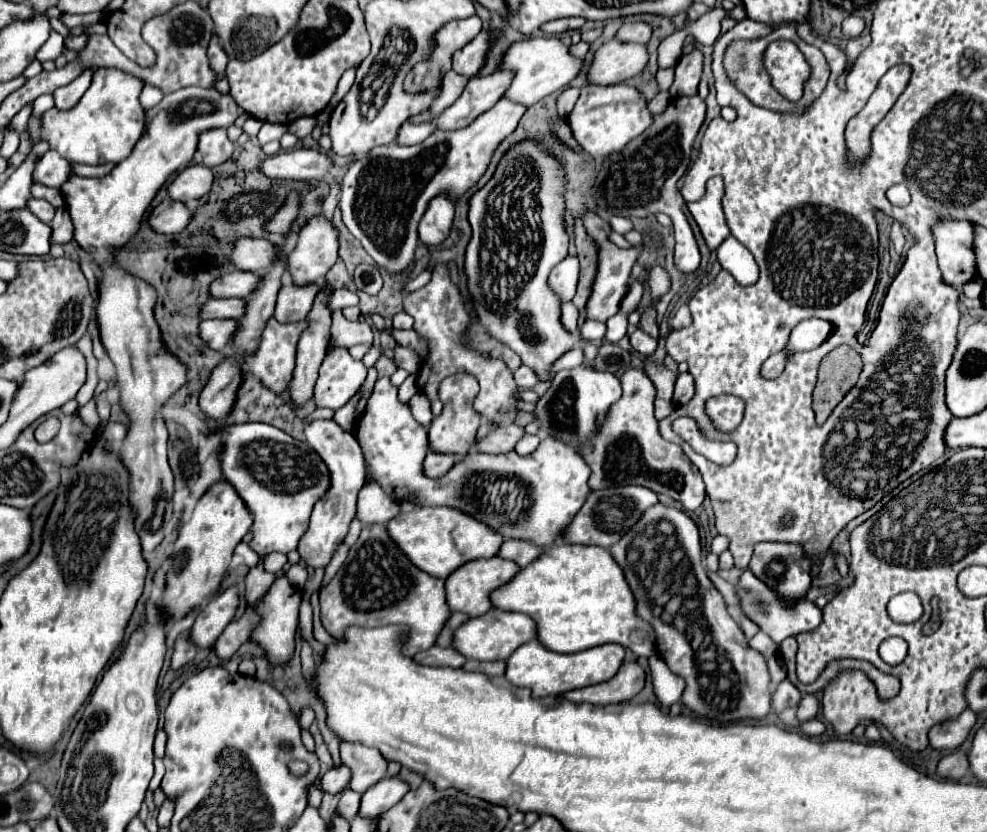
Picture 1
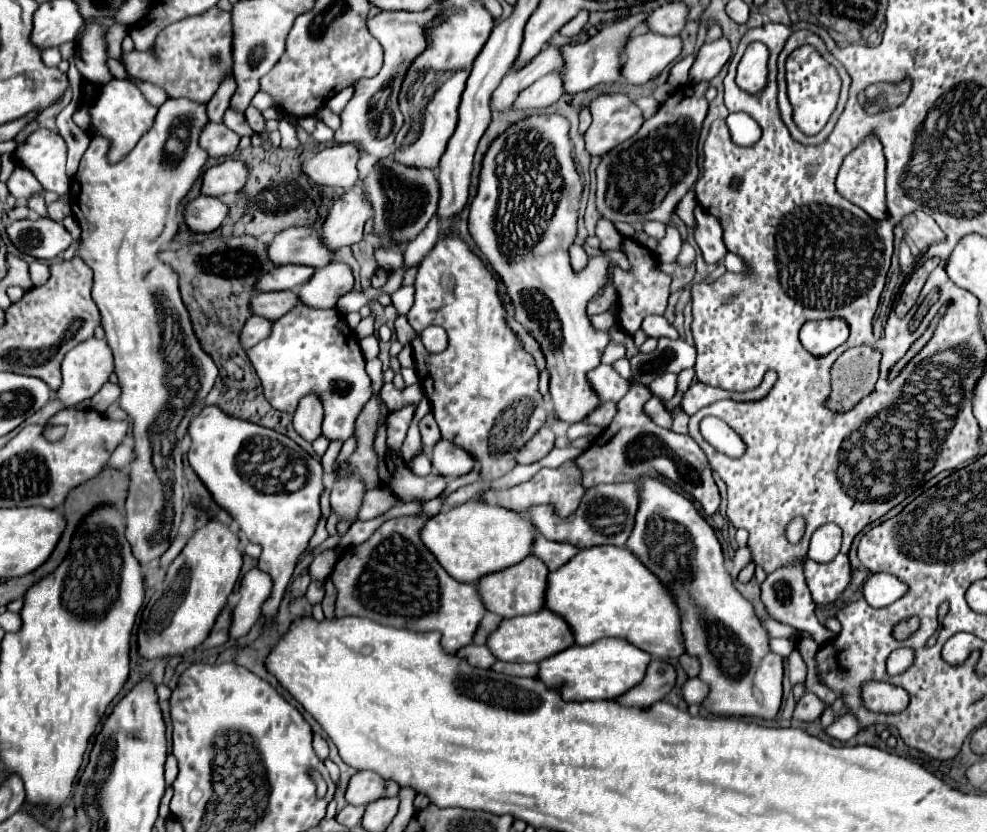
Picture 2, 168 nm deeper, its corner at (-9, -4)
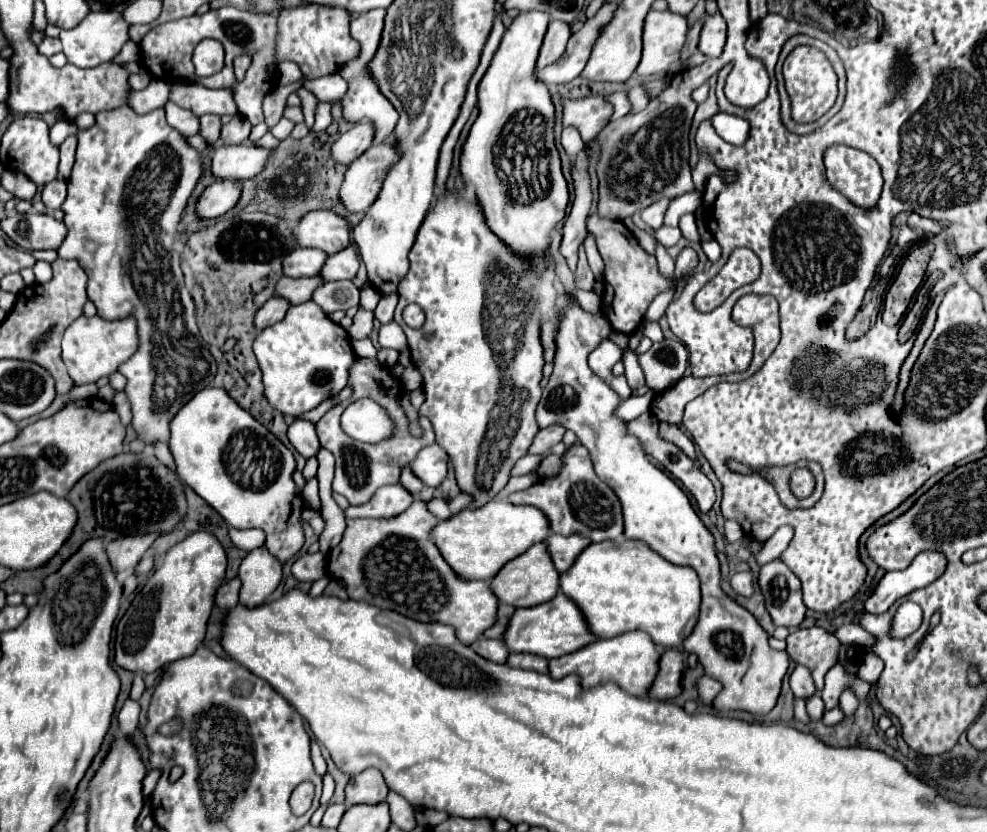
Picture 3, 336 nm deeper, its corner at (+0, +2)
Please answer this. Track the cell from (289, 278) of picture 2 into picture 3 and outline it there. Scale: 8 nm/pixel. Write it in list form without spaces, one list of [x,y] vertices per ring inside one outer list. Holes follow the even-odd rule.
[[[296,248],[282,262],[284,274],[292,276],[292,278],[316,276],[316,274],[320,274],[326,258],[328,258],[326,252],[318,252],[318,248]]]

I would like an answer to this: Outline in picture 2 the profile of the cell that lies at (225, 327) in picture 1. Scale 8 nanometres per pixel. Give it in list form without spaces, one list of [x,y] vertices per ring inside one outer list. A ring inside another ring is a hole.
[[[251,316],[245,324],[243,324],[243,330],[239,330],[239,340],[243,342],[243,348],[251,348],[255,346],[257,342],[261,342],[263,338],[269,336],[269,330],[271,330],[271,324],[269,320],[261,318],[261,316]]]

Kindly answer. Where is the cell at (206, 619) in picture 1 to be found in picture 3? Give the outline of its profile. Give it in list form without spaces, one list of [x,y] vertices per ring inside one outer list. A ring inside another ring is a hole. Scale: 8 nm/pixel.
[[[260,546],[244,558],[238,578],[242,580],[240,604],[258,606],[278,588],[282,580],[282,562],[272,556],[266,546]]]

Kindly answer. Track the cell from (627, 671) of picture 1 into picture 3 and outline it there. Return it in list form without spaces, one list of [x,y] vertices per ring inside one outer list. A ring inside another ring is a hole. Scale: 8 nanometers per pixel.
[[[668,648],[662,654],[660,672],[658,672],[658,678],[652,686],[652,690],[648,692],[648,696],[654,698],[654,700],[676,698],[682,692],[682,688],[680,688],[682,672],[684,672],[684,654],[680,650],[670,650]]]

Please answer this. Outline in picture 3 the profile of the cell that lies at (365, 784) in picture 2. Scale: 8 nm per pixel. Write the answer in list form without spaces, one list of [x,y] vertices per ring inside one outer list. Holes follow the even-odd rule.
[[[368,768],[350,778],[346,786],[348,804],[380,804],[386,800],[388,786],[384,784],[382,774],[376,768]]]

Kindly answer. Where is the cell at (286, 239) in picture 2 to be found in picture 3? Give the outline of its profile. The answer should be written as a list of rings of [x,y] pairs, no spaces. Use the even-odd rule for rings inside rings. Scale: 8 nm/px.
[[[316,210],[306,214],[294,228],[294,236],[304,248],[320,248],[328,254],[336,254],[350,244],[350,222],[332,212]]]

